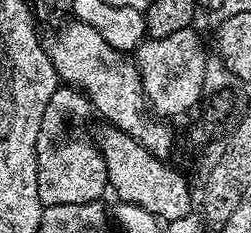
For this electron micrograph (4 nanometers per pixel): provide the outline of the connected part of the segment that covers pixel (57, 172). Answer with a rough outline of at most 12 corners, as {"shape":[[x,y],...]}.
{"shape":[[57,87],[38,127],[43,205],[100,201],[104,157],[75,87]]}

